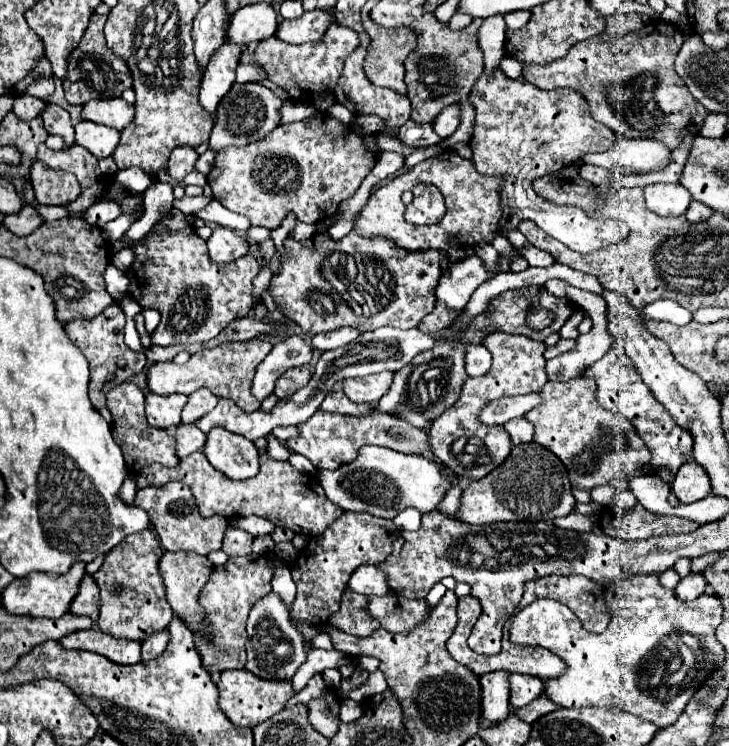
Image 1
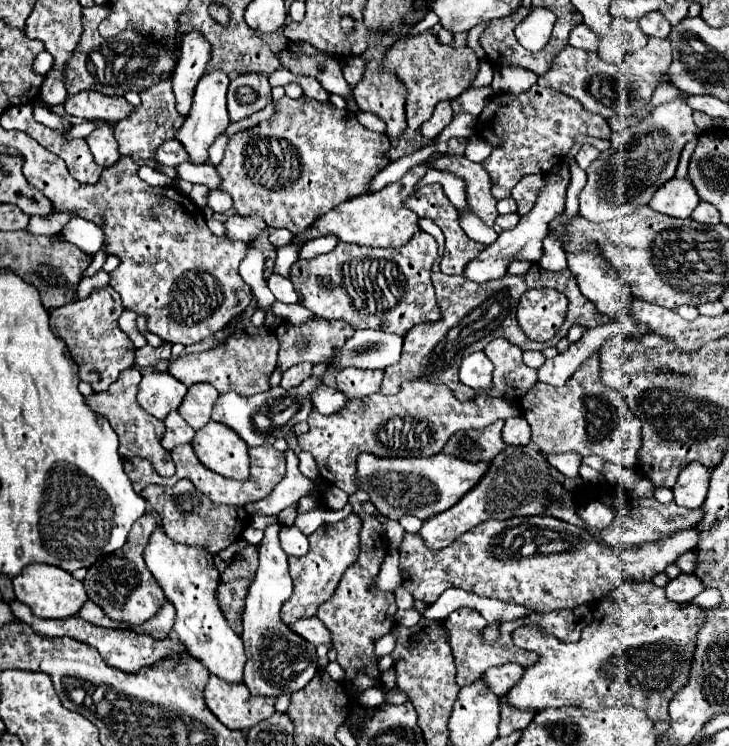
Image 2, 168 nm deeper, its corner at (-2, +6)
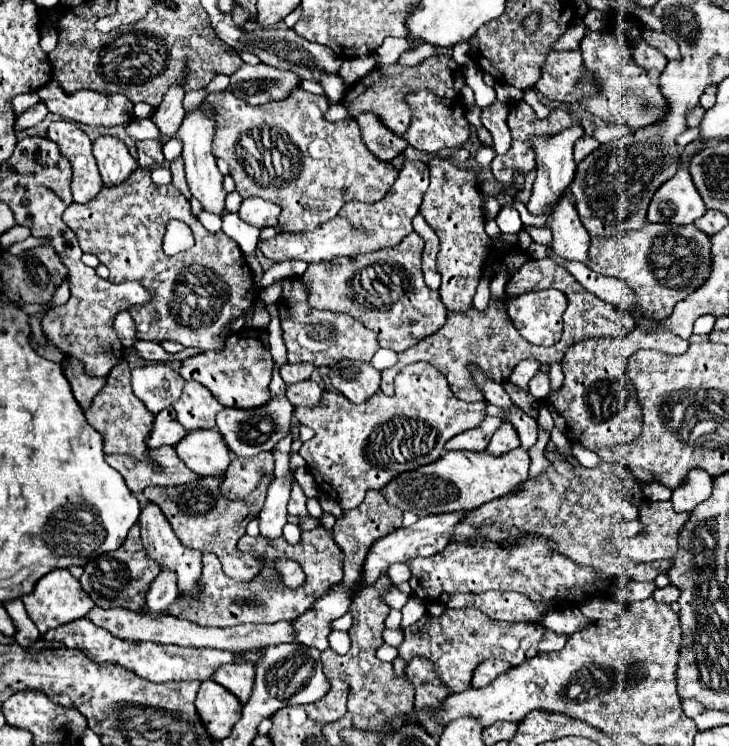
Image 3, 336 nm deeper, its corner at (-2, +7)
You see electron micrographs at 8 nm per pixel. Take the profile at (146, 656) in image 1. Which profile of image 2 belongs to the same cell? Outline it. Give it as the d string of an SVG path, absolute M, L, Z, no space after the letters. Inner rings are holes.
M165 601L161 609L153 617L149 617L147 623L141 625L141 631L145 635L151 635L153 639L163 639L171 635L173 621L175 621L175 607L169 601Z

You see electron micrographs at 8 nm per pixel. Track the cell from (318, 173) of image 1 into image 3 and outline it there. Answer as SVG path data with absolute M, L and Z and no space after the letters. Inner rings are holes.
M295 88L291 96L283 100L273 100L261 106L251 106L231 92L211 94L209 102L217 108L217 126L213 140L213 156L221 156L229 164L229 174L235 180L235 190L241 198L259 196L281 206L279 224L281 232L305 232L337 216L345 202L379 202L397 178L397 170L391 162L375 160L371 150L361 140L361 128L357 120L329 122L325 112L329 110L329 100L325 96L309 94Z

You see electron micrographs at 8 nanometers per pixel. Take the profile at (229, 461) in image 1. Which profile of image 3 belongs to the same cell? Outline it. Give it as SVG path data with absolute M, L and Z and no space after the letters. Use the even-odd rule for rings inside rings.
M215 428L189 432L177 446L177 456L199 476L223 474L231 464L231 450Z

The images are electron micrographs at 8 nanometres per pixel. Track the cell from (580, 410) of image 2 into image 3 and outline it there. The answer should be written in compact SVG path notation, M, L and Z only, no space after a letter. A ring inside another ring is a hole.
M635 328L629 336L621 340L615 340L615 338L591 340L589 338L589 340L573 344L565 352L563 386L545 398L545 406L553 414L555 426L571 442L597 452L601 448L615 448L615 446L633 442L637 436L641 436L643 414L637 404L635 388L625 374L627 358L641 348L659 348L671 354L683 354L689 348L689 342L679 338L673 332L665 332L665 330L645 332L641 328Z

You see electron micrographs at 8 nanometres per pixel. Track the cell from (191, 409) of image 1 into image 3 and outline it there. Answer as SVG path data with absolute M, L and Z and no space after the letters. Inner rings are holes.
M187 382L181 398L175 402L177 420L185 430L215 428L215 414L223 408L211 392L199 382Z

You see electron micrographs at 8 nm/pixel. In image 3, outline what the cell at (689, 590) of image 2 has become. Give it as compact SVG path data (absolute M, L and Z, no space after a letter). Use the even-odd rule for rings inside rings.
M665 586L665 588L657 588L655 592L653 592L653 598L657 600L657 602L665 602L665 604L671 604L671 602L675 602L677 598L679 598L679 588L675 588L675 586Z

